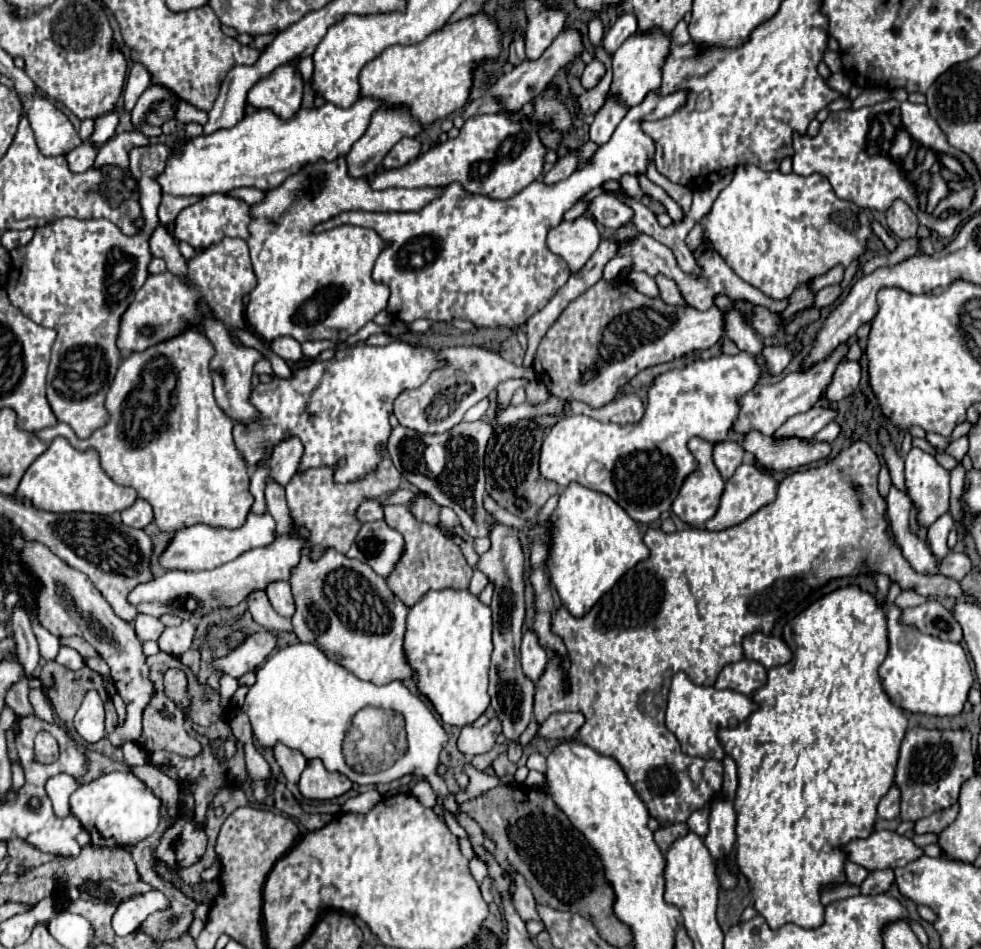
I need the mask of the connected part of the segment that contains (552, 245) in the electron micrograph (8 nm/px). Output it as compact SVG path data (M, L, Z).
M580 216L572 222L560 222L548 232L548 248L568 262L570 272L578 272L592 252L598 248L602 236L590 216Z

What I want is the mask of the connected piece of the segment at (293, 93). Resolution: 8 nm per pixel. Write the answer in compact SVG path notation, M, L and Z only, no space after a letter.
M280 66L266 80L252 86L246 104L254 110L270 108L272 112L278 112L278 116L294 116L300 108L302 88L304 82L294 66Z

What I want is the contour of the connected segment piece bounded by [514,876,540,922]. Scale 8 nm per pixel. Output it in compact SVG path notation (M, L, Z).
M516 876L516 892L514 892L514 908L520 914L520 918L526 920L540 920L536 918L536 902L530 892L530 888L524 884L522 876Z

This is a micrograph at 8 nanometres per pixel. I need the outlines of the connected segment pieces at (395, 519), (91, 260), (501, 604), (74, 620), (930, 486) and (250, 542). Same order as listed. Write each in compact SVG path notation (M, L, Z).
M382 504L382 512L384 512L384 522L404 536L406 548L396 568L390 572L390 576L386 576L386 584L408 608L412 608L418 600L422 600L422 596L430 590L446 590L446 588L466 590L468 588L470 576L474 570L468 566L460 546L448 534L444 534L444 530L440 530L434 524L414 520L414 514L410 512L408 506Z
M158 142L134 146L128 154L130 172L138 180L140 206L146 222L142 234L118 236L118 226L106 218L60 218L36 228L30 244L10 252L12 262L6 284L8 300L36 324L58 332L56 344L52 346L46 394L58 422L72 426L78 438L88 438L94 430L106 424L104 400L114 380L114 372L120 366L120 350L116 348L118 324L120 316L148 278L146 266L152 260L148 236L158 224L156 210L162 198L160 186L154 178L164 170L170 150L166 144Z
M498 522L492 528L490 534L490 550L480 556L478 570L482 570L490 584L494 584L494 596L492 596L492 620L494 620L494 632L492 632L492 642L494 642L494 652L492 652L492 662L490 662L490 706L498 720L502 722L502 734L512 740L510 746L510 762L516 764L520 760L520 746L516 744L516 738L526 730L530 716L532 716L532 700L534 700L534 682L522 672L520 664L520 642L522 642L522 624L524 624L524 614L526 614L526 604L524 604L524 552L522 544L518 538L518 532L514 526L506 526Z
M14 530L10 544L18 552L20 560L30 566L34 578L38 580L38 594L34 598L38 622L56 636L84 638L108 664L114 686L126 704L126 718L122 724L116 726L110 736L112 746L120 748L124 742L136 742L142 734L142 710L154 694L154 686L148 680L146 656L142 654L142 646L136 638L134 626L116 616L110 604L102 600L98 588L90 584L90 578L86 574L70 568L70 564L66 564L64 560L58 560L58 556L54 556L54 552L50 552L50 548L46 548L44 544L38 544L36 540L26 540L26 536L22 536L22 532L18 530Z
M920 448L906 454L906 488L910 500L920 508L918 522L930 526L938 516L948 512L950 472L940 466L936 456Z
M266 512L262 516L258 514L248 514L248 520L244 526L236 530L226 530L226 528L212 528L206 524L194 524L190 528L182 528L174 532L172 540L164 548L160 556L160 564L164 570L184 570L184 572L198 572L198 570L212 570L218 568L230 560L236 560L250 548L266 546L274 542L274 518Z

